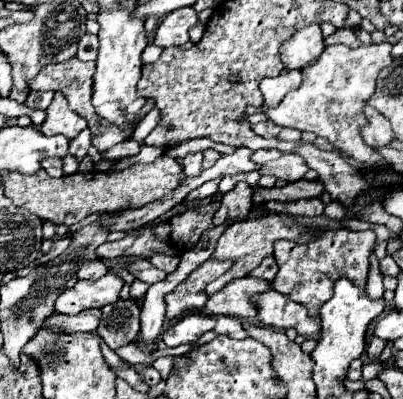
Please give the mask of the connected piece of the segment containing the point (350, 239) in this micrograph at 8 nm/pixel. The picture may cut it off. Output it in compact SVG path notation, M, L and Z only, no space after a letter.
M348 228L326 230L322 232L322 236L318 236L318 240L314 240L314 244L294 244L290 240L278 240L278 244L274 244L274 258L280 270L272 288L288 296L290 300L306 306L310 316L318 316L320 306L330 300L336 280L348 278L354 286L366 288L374 244L376 234L372 230L354 232Z

